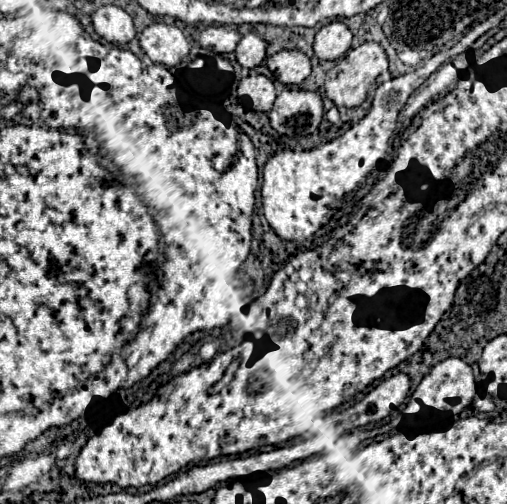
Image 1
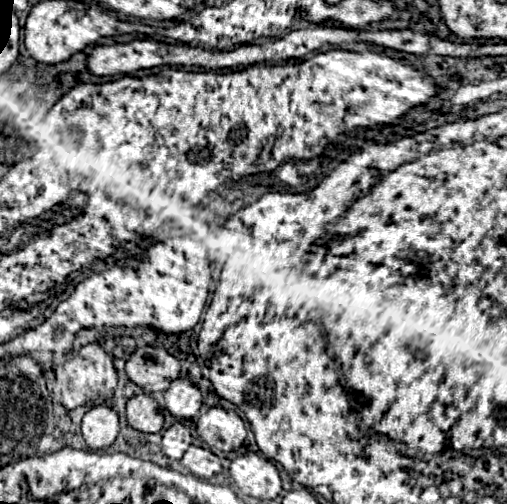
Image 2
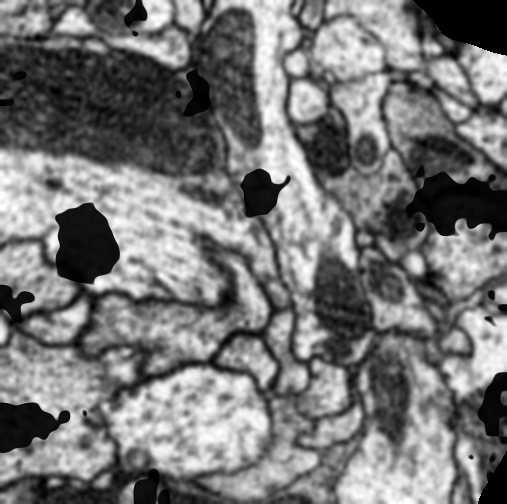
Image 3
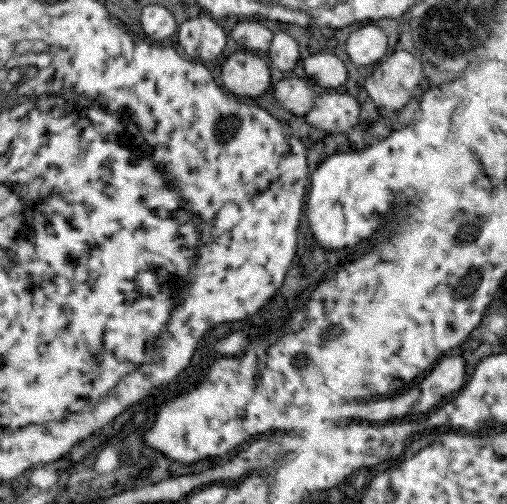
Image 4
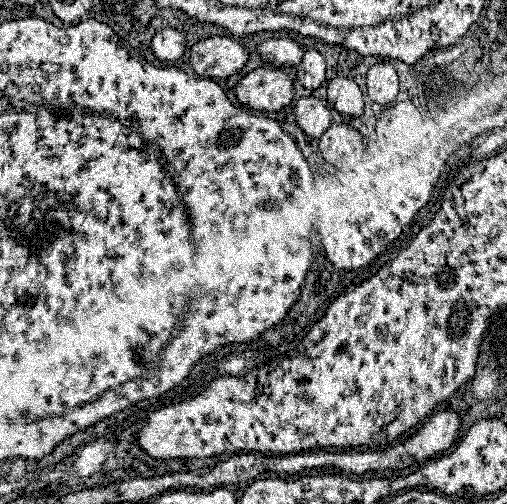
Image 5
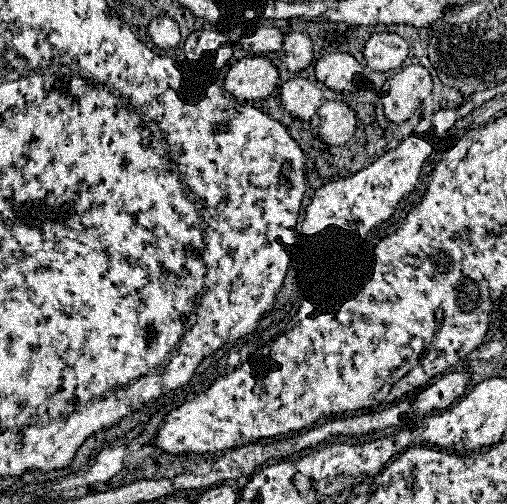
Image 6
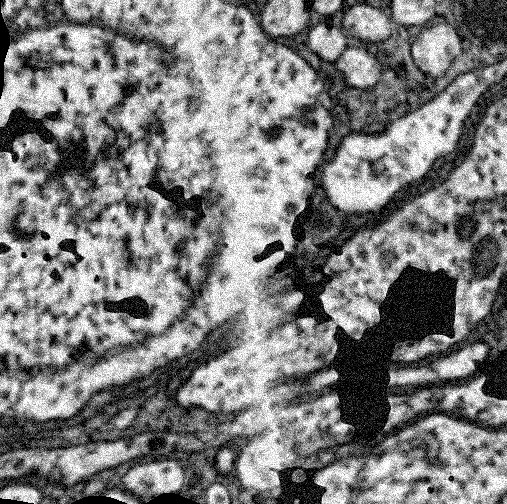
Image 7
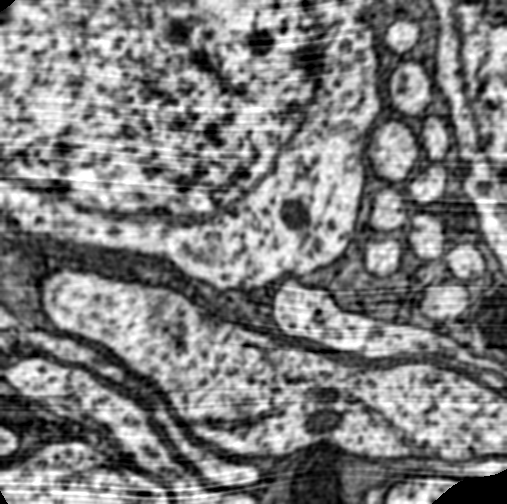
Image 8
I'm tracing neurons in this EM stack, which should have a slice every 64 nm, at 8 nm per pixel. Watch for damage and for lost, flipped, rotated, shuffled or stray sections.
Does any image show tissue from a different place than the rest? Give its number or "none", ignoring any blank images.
3

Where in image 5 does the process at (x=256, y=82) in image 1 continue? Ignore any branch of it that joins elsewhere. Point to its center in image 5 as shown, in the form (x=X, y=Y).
(x=312, y=117)

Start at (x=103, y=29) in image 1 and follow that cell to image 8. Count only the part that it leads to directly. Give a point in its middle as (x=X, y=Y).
(x=402, y=36)

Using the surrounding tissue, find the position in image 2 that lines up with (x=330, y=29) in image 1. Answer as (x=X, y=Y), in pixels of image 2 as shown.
(x=99, y=443)

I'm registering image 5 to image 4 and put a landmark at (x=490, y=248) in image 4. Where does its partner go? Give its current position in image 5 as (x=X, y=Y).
(x=472, y=292)

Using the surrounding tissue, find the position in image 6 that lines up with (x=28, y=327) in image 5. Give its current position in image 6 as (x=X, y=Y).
(x=52, y=289)

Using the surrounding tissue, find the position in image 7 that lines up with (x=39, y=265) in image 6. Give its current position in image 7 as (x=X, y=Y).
(x=71, y=218)

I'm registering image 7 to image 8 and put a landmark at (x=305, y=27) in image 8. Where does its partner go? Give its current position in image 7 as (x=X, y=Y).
(x=146, y=47)

